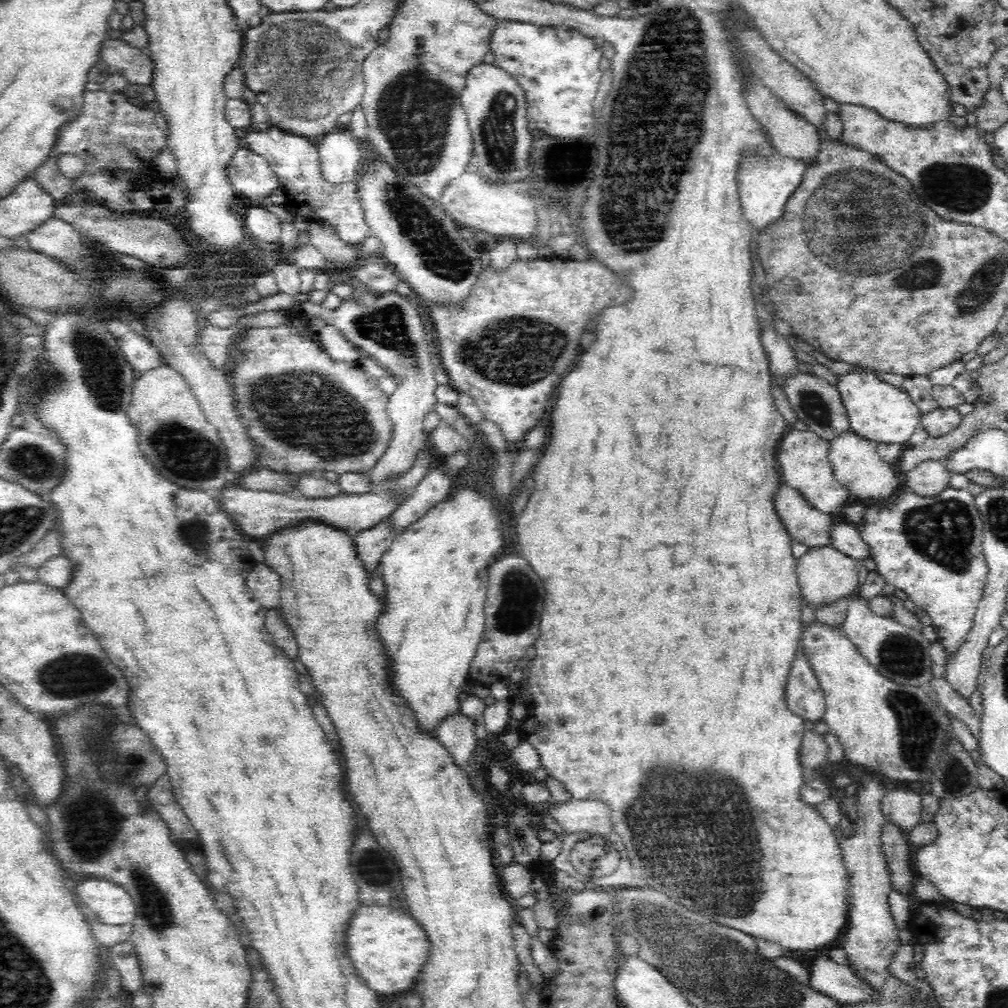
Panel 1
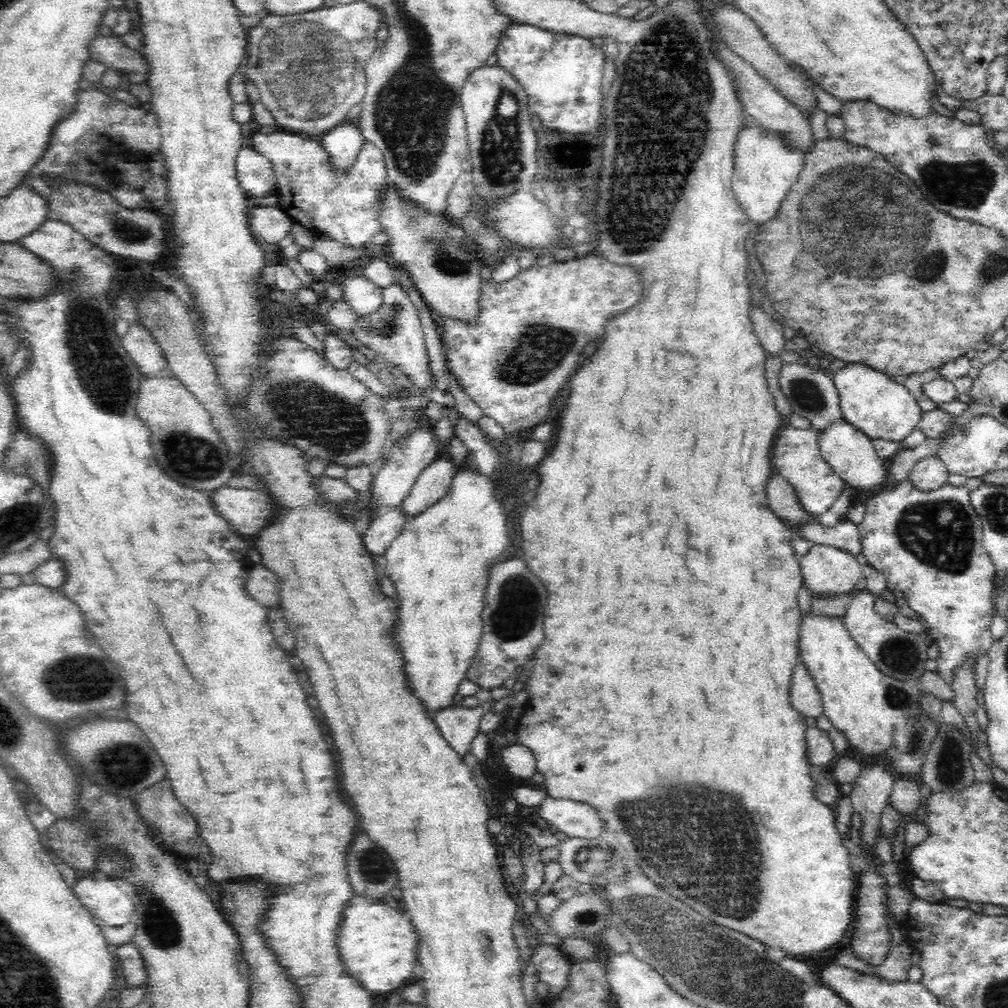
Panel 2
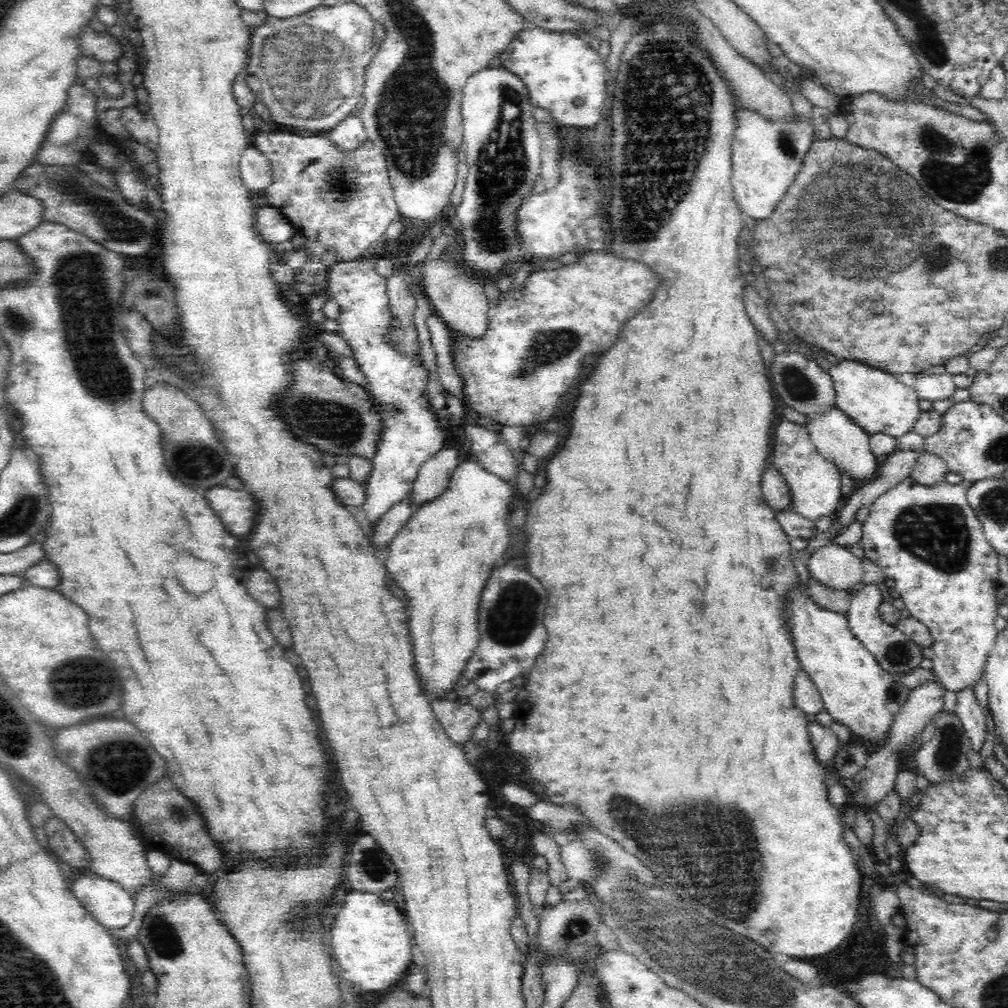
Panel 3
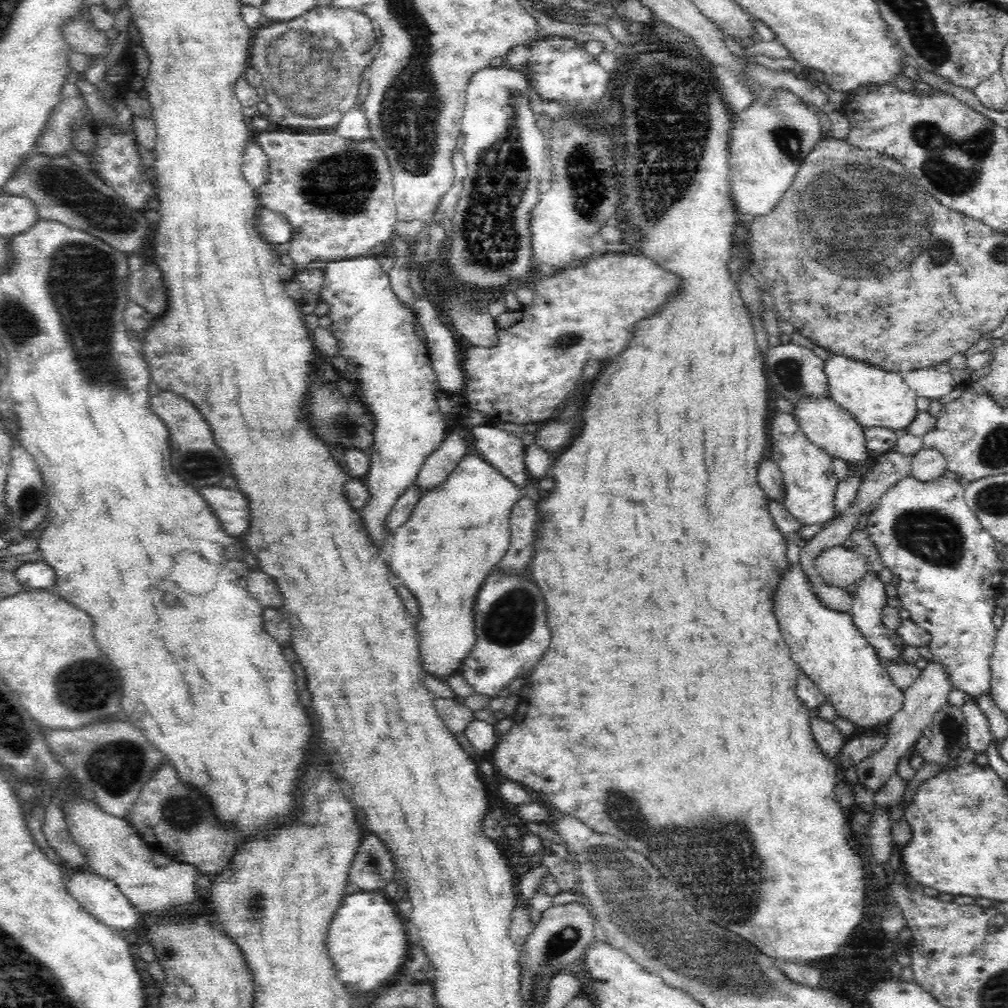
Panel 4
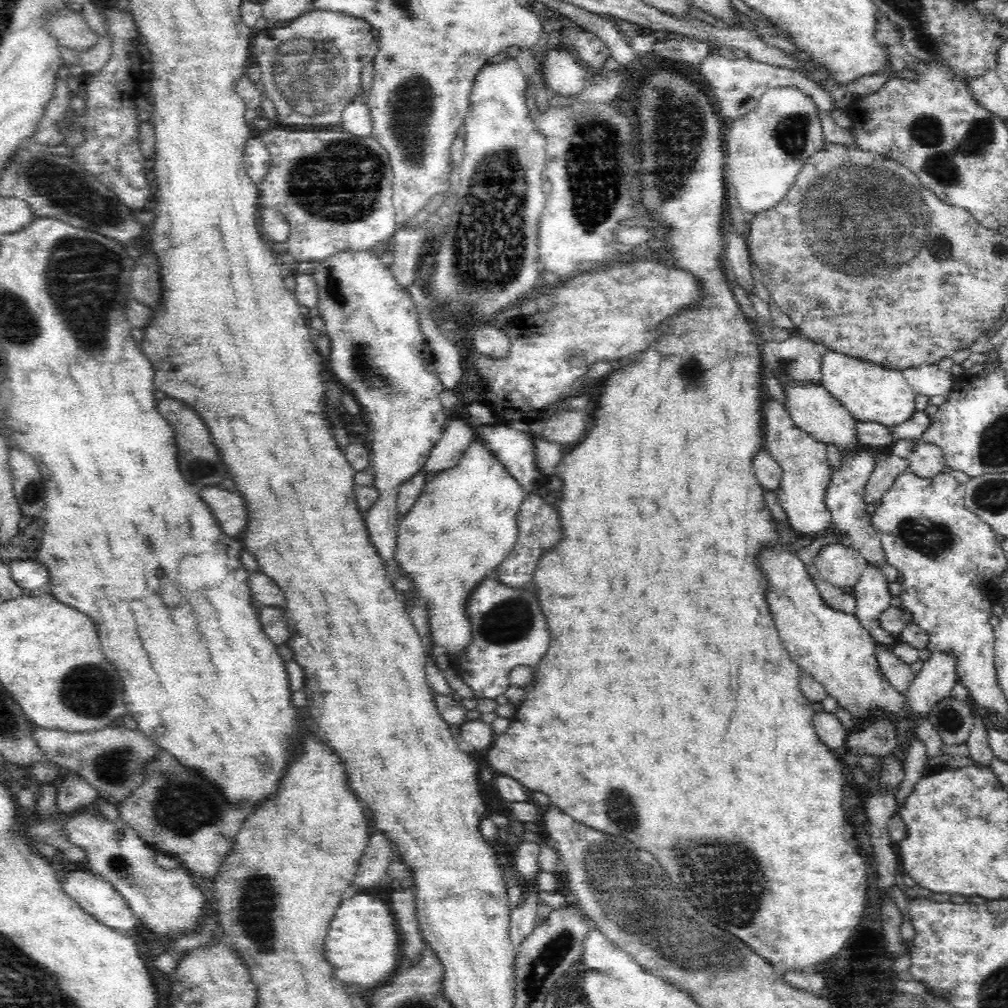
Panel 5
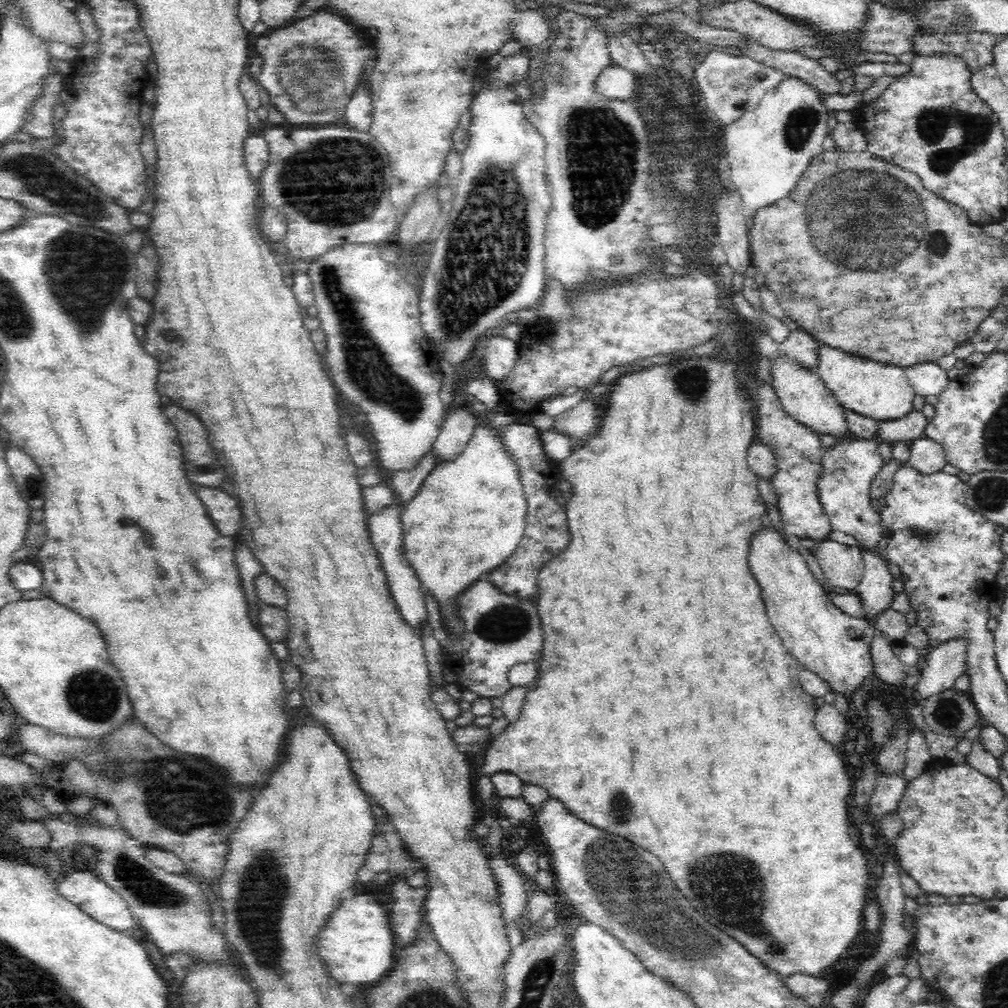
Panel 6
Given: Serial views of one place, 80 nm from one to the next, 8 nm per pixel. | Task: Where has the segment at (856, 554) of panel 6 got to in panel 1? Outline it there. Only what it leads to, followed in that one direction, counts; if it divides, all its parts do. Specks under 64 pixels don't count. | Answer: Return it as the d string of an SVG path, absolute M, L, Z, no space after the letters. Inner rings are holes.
M829 544L809 547L808 552L797 559L797 570L801 593L812 607L842 600L860 585L860 567L857 559L840 552Z

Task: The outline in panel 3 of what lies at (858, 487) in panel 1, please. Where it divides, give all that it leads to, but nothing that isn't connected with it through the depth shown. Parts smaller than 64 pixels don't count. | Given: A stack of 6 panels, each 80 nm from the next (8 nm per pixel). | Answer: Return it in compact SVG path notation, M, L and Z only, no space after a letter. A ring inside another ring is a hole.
M836 405L822 412L805 414L804 425L808 429L810 441L824 458L836 464L838 469L844 470L852 479L871 480L878 470L877 456L873 454L869 444L867 432L856 424L845 412Z

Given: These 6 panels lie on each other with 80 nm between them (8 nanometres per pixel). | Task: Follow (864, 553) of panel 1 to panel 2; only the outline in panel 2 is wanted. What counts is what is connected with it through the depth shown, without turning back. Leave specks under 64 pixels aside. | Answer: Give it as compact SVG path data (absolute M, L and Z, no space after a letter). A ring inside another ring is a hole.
M842 519L837 525L826 527L815 520L800 520L800 522L785 522L794 537L810 540L814 544L825 544L842 548L852 554L862 551L861 534L858 524Z

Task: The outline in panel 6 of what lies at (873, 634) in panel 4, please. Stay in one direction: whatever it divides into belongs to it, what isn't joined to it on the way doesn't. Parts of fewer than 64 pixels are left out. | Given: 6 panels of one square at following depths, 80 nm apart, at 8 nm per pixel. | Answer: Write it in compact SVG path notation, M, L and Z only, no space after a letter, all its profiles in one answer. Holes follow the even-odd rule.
M859 545L863 558L862 582L856 592L865 608L865 619L875 622L876 616L890 609L890 602L895 594L892 588L894 578L888 568L882 545L877 548L864 548Z

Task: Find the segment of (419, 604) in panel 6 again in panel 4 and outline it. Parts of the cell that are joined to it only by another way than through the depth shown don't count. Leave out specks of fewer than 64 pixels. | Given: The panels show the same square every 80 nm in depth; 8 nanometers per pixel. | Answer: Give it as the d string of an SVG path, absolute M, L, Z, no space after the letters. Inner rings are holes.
M356 256L356 258L340 258L340 260L328 261L326 266L323 268L324 282L319 290L319 300L328 305L328 312L326 315L331 319L330 332L334 335L337 340L338 351L336 356L345 360L345 367L343 370L339 370L339 374L346 378L346 380L352 380L356 382L360 388L360 394L357 392L357 396L360 401L364 403L364 406L372 415L374 419L374 436L373 446L370 450L370 469L367 473L367 479L364 480L364 484L368 487L372 498L370 502L364 506L363 522L365 523L366 530L368 531L370 539L376 545L376 548L382 549L387 540L392 540L392 532L387 528L387 520L394 510L396 502L400 499L400 495L411 486L417 477L419 476L420 470L428 459L435 451L439 450L439 447L443 444L444 438L446 437L446 422L444 421L444 413L438 409L437 394L441 391L441 386L438 384L437 374L434 372L431 358L429 357L429 350L424 342L424 338L416 333L416 314L415 310L409 304L406 305L403 300L396 296L394 290L391 287L390 275L388 272L384 272L382 268L379 256Z

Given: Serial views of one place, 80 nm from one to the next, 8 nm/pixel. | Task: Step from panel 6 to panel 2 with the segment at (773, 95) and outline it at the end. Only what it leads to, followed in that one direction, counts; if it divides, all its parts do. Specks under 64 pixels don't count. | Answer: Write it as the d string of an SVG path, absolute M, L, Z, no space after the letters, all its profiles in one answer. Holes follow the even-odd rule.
M747 118L744 128L740 128L734 150L736 162L731 178L734 196L750 222L764 224L778 212L782 200L798 180L804 168L806 150L793 146L785 134L762 128L750 118Z

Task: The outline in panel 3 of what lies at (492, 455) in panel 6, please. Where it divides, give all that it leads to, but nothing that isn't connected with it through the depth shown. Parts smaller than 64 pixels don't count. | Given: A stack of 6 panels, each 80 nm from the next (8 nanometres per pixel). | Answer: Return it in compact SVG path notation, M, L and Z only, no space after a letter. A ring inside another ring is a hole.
M466 460L456 468L441 496L418 506L410 520L391 540L390 557L385 562L387 573L408 597L406 609L416 670L431 699L444 698L446 692L454 688L454 683L463 676L468 658L478 646L480 631L477 612L480 594L510 546L511 532L507 519L516 495L515 488L514 484L486 471L480 462Z

